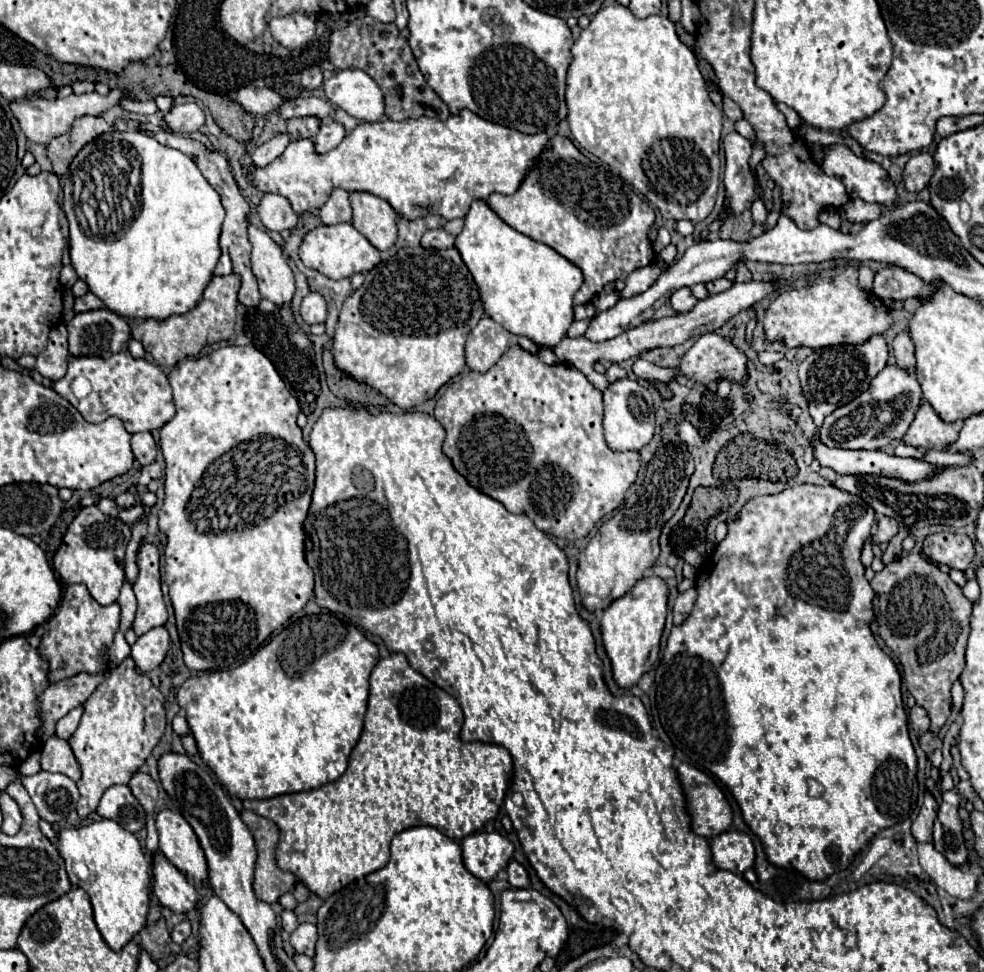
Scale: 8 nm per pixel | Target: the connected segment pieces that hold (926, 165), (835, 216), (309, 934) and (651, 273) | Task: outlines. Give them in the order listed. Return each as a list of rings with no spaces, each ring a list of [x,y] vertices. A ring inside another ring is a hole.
[[[919,152],[911,156],[903,170],[905,188],[911,192],[921,192],[929,184],[933,172],[935,172],[935,162],[929,152]]]
[[[823,208],[817,214],[817,218],[819,218],[821,224],[827,224],[831,228],[839,228],[839,224],[841,224],[841,216],[839,216],[839,212],[835,208]]]
[[[299,924],[297,930],[291,934],[291,946],[297,954],[313,956],[317,942],[317,928],[313,924]]]
[[[649,264],[645,268],[637,268],[635,272],[631,272],[631,276],[627,276],[625,290],[621,292],[621,298],[639,296],[639,294],[647,292],[655,282],[657,282],[657,266],[655,264]]]

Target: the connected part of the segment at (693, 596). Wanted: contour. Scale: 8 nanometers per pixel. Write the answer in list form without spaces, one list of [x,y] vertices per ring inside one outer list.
[[[689,588],[685,592],[681,592],[677,598],[675,598],[675,604],[673,604],[673,622],[675,624],[681,624],[689,614],[691,614],[691,608],[697,600],[697,592],[695,588]]]

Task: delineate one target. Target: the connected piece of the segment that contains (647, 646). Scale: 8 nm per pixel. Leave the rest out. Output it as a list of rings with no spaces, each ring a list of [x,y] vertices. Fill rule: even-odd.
[[[659,576],[641,578],[625,596],[603,610],[601,632],[607,654],[613,662],[613,678],[621,688],[631,688],[653,668],[659,658],[659,642],[667,618],[667,584]]]

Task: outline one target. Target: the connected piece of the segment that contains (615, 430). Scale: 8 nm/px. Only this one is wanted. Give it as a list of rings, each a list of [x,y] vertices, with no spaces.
[[[629,378],[617,380],[615,384],[609,384],[609,388],[603,392],[603,402],[605,402],[603,428],[605,428],[605,440],[611,450],[639,452],[643,446],[649,444],[655,432],[655,408],[647,388]]]

